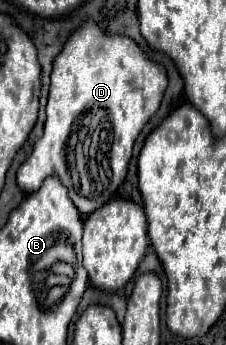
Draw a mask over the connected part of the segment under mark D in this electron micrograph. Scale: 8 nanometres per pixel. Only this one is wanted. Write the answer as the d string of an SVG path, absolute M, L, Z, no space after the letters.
M86 20L68 38L62 52L54 60L44 134L36 142L28 160L18 168L16 180L20 190L32 194L40 188L44 178L56 176L68 188L70 200L80 210L80 214L92 214L96 208L114 198L118 186L126 176L134 140L144 124L152 118L152 114L156 114L166 86L168 78L164 66L154 64L132 38L102 32L94 20Z

